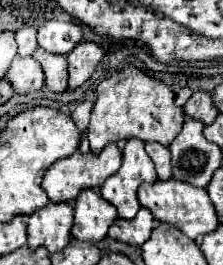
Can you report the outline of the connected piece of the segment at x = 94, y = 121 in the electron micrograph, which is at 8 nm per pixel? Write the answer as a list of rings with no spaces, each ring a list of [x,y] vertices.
[[[127,64],[123,70],[105,78],[97,86],[97,102],[91,110],[87,138],[91,142],[93,154],[101,152],[107,142],[119,142],[131,136],[137,136],[145,142],[155,140],[169,146],[181,132],[183,122],[185,114],[183,108],[175,104],[175,92],[165,82],[149,76],[145,70]]]

